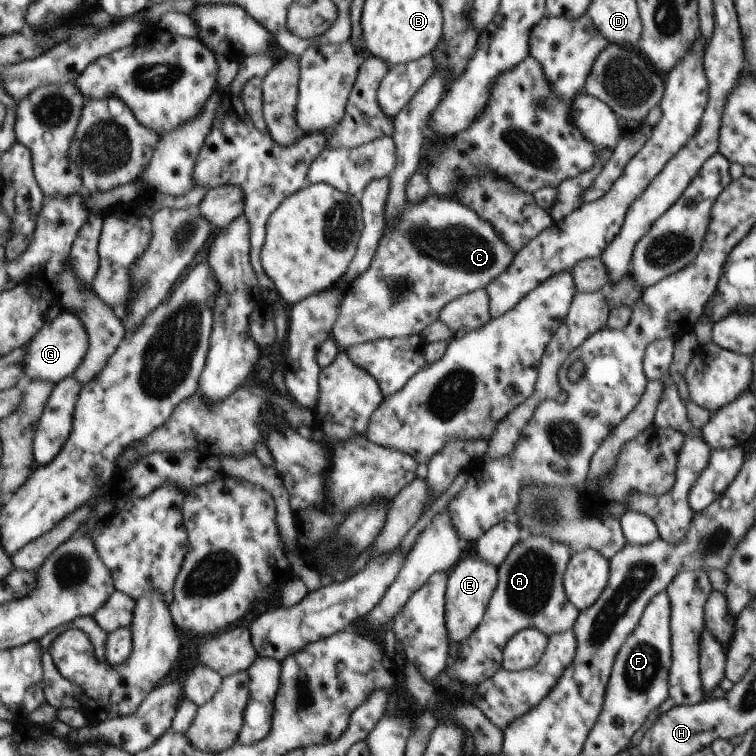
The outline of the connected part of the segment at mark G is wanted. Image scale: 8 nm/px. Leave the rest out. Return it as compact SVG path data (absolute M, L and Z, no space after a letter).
M62 312L58 318L44 325L28 343L29 348L26 348L28 354L24 358L24 370L27 371L25 381L44 378L56 384L72 377L88 352L88 341L83 322L74 313Z

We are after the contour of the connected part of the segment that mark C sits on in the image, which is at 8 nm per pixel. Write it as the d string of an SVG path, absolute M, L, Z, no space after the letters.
M430 192L428 198L422 198L422 202L406 200L396 228L387 228L369 269L360 274L348 289L330 337L334 338L340 350L346 351L351 346L380 338L403 338L419 334L429 324L439 320L439 312L451 300L485 289L510 266L514 255L490 222L482 220L456 198L442 198Z

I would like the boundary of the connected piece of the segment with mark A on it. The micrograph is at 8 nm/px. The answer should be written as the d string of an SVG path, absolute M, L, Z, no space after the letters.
M524 535L498 570L498 584L482 622L460 643L454 660L436 676L433 687L442 690L456 682L466 686L486 682L503 668L504 647L521 630L535 628L547 637L572 631L580 611L568 600L563 589L563 574L572 555L570 546L554 542L550 536Z

